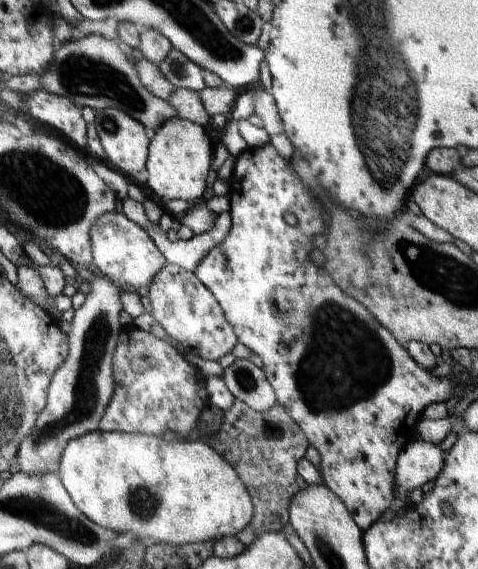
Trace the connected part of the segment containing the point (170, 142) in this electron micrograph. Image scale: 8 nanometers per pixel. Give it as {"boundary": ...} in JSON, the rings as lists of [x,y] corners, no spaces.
{"boundary":[[[186,119],[166,120],[150,141],[146,168],[150,177],[145,184],[163,201],[184,200],[194,202],[205,192],[206,179],[212,166],[214,143],[208,138],[202,126]]]}

